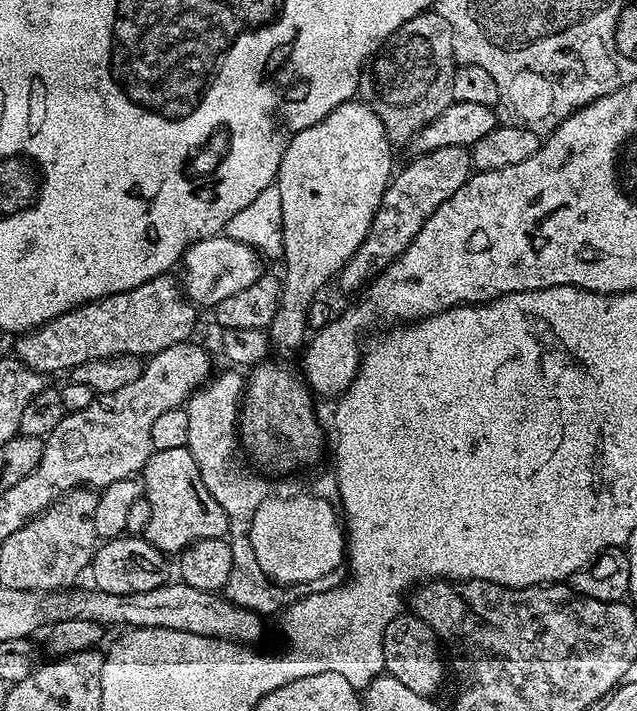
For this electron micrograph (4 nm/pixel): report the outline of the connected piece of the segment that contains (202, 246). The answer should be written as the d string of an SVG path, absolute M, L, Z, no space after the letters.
M225 234L207 236L189 244L184 250L182 263L187 295L192 298L208 296L212 306L222 302L222 298L230 298L230 294L238 294L238 290L243 290L245 286L251 286L265 271L265 261L253 245L243 244Z

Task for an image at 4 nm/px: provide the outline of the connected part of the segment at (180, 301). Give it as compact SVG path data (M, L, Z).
M172 274L155 276L150 282L129 292L110 294L103 296L101 300L80 304L77 308L72 308L53 320L46 320L40 327L21 335L17 339L20 341L16 344L14 355L17 360L21 360L34 371L51 374L51 372L60 372L63 368L71 370L76 365L86 363L91 359L110 358L111 355L136 355L147 358L156 352L166 350L166 346L183 344L191 337L188 335L196 324L196 312L192 309L193 301L186 298L178 280L177 284Z

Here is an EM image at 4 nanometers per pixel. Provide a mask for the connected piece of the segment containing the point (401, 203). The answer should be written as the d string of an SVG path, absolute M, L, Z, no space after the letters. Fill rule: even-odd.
M442 146L433 152L422 152L404 169L393 175L384 192L382 202L374 214L368 237L358 246L355 254L344 263L338 277L338 285L344 292L363 289L390 262L394 262L414 242L422 230L426 218L442 206L473 175L473 153L465 146Z

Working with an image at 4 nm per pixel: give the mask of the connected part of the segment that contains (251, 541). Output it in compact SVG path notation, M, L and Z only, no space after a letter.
M219 372L205 384L201 384L188 398L186 407L190 418L190 438L187 448L194 462L198 462L198 470L202 474L202 482L206 482L206 490L210 490L210 494L217 499L218 506L227 514L226 536L231 546L233 565L224 594L240 608L267 616L310 593L325 592L326 589L340 586L346 574L344 528L335 503L316 492L310 483L294 478L296 476L260 476L246 471L236 461L238 421L246 380L236 372Z

